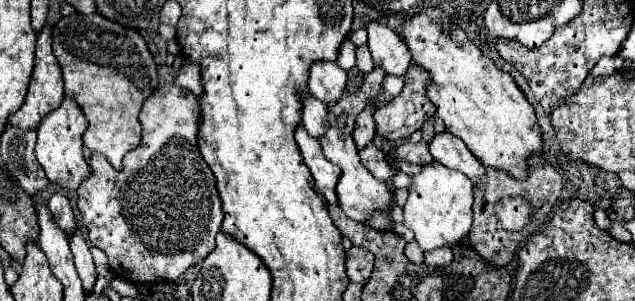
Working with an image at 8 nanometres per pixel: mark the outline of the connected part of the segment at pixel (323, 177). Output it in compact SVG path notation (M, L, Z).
M303 126L297 128L295 140L297 140L297 146L299 146L299 150L301 150L301 156L303 156L305 166L307 166L307 168L311 170L311 174L313 174L317 192L327 200L327 204L337 204L335 186L337 186L337 182L339 182L341 170L323 156L321 146L319 146L319 140L311 138Z

